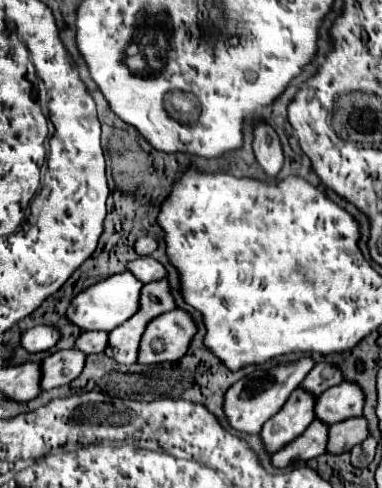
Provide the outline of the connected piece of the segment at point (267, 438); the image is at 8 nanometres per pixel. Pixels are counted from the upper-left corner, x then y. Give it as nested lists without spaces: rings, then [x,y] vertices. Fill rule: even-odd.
[[[296,388],[282,410],[274,414],[260,430],[266,452],[274,454],[282,446],[298,438],[314,418],[314,396],[306,394],[302,388]]]

